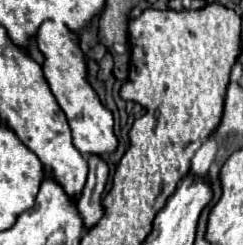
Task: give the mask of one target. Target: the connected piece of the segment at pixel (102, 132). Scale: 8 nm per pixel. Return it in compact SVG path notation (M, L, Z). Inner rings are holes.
M45 21L37 31L37 47L45 55L43 73L45 79L59 103L59 107L65 111L69 127L73 131L73 145L81 155L109 155L115 153L119 141L113 133L113 113L101 105L97 93L87 81L87 65L85 55L79 49L79 37L71 33L69 29L55 25L53 21Z

